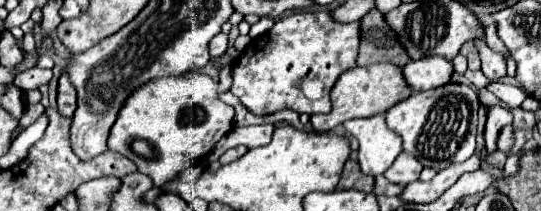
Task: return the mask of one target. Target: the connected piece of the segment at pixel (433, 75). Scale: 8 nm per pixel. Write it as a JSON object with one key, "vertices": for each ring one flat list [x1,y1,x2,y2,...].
{"vertices":[[426,56,422,60,412,60,404,68,404,78,414,92,432,90,442,84,448,84,452,74,454,74,452,62,442,56]]}

